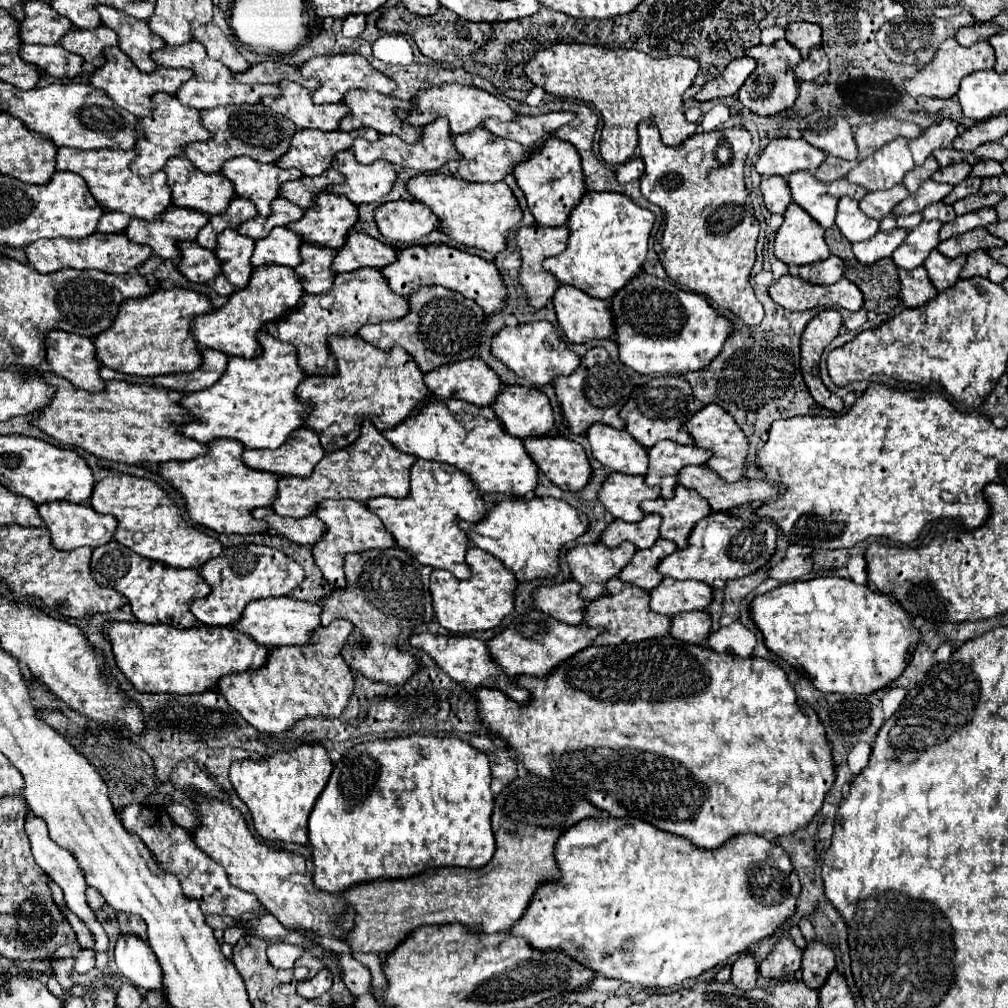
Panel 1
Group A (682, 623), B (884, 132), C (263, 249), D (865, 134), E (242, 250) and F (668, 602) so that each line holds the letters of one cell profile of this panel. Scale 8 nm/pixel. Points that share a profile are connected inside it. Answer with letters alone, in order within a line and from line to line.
A
B D
C
E
F

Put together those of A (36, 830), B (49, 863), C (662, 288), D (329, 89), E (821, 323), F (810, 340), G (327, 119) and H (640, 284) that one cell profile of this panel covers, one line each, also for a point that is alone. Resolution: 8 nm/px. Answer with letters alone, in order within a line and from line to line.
A B
C H
D
E F
G

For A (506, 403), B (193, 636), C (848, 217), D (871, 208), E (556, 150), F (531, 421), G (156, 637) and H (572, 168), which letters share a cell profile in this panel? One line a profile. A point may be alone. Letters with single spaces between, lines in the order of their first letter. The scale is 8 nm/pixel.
A F
B G
C
D
E H

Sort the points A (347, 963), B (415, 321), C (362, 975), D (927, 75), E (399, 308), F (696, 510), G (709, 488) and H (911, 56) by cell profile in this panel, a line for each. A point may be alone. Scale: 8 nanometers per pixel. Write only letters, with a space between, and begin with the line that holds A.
A C
B
D
E
F
G
H

